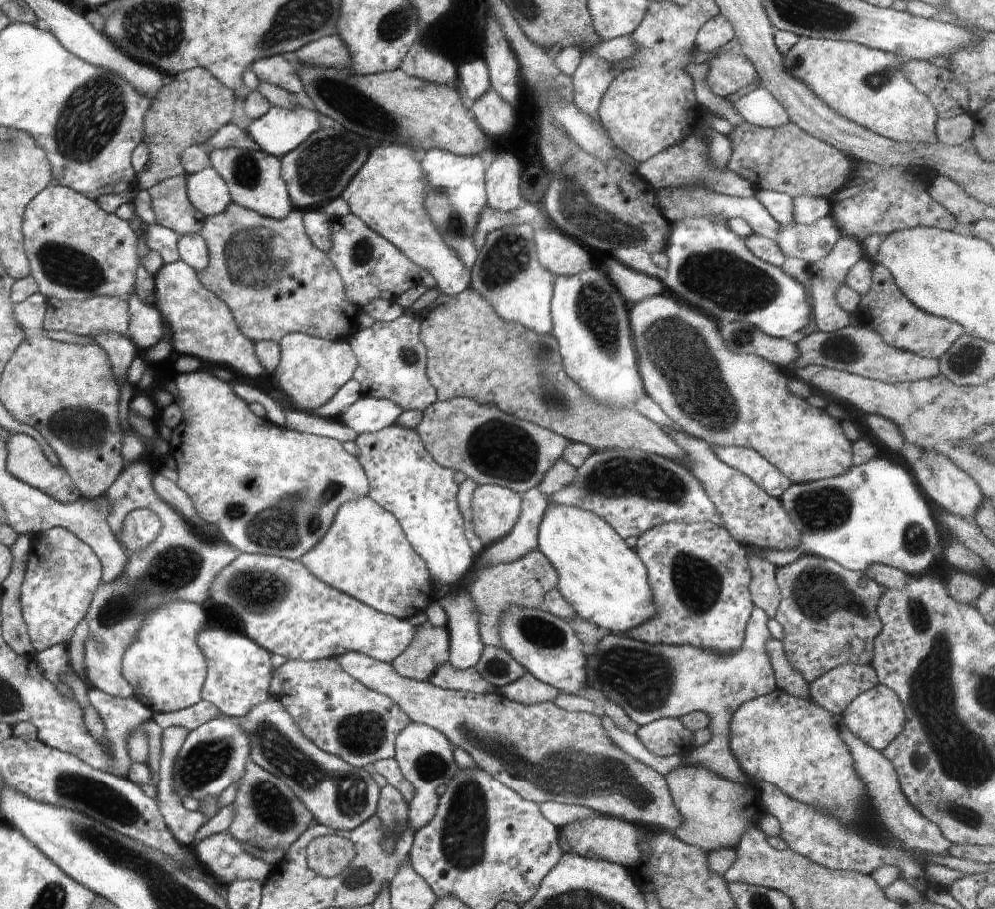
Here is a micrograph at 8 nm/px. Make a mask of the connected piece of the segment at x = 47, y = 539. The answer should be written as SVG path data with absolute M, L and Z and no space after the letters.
M54 527L46 534L37 534L31 540L32 548L29 550L29 560L25 568L25 580L21 586L21 610L24 612L26 628L32 646L37 652L49 649L57 644L70 642L74 628L82 622L96 596L98 585L103 580L101 559L89 544L82 542L81 538L71 530Z

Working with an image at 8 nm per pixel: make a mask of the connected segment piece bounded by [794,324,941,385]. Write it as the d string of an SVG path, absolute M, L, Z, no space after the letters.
M859 324L842 328L833 334L816 331L801 336L795 341L800 352L800 356L794 362L798 367L822 365L824 368L837 369L874 381L896 385L935 378L941 374L938 359L922 357L887 346L876 332Z

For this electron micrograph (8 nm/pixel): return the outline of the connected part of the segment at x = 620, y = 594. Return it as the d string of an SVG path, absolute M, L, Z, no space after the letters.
M547 504L537 540L538 549L558 574L556 588L562 598L594 626L628 637L630 630L656 616L646 566L604 518L576 506Z

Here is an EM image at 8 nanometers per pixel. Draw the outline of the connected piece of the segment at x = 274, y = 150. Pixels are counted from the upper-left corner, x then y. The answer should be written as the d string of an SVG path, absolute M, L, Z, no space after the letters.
M299 103L296 106L290 106L290 108L271 106L270 110L262 118L250 122L245 130L248 132L248 136L260 146L260 151L281 157L300 146L306 138L320 129L317 113L316 109L311 110L307 106L301 106Z

